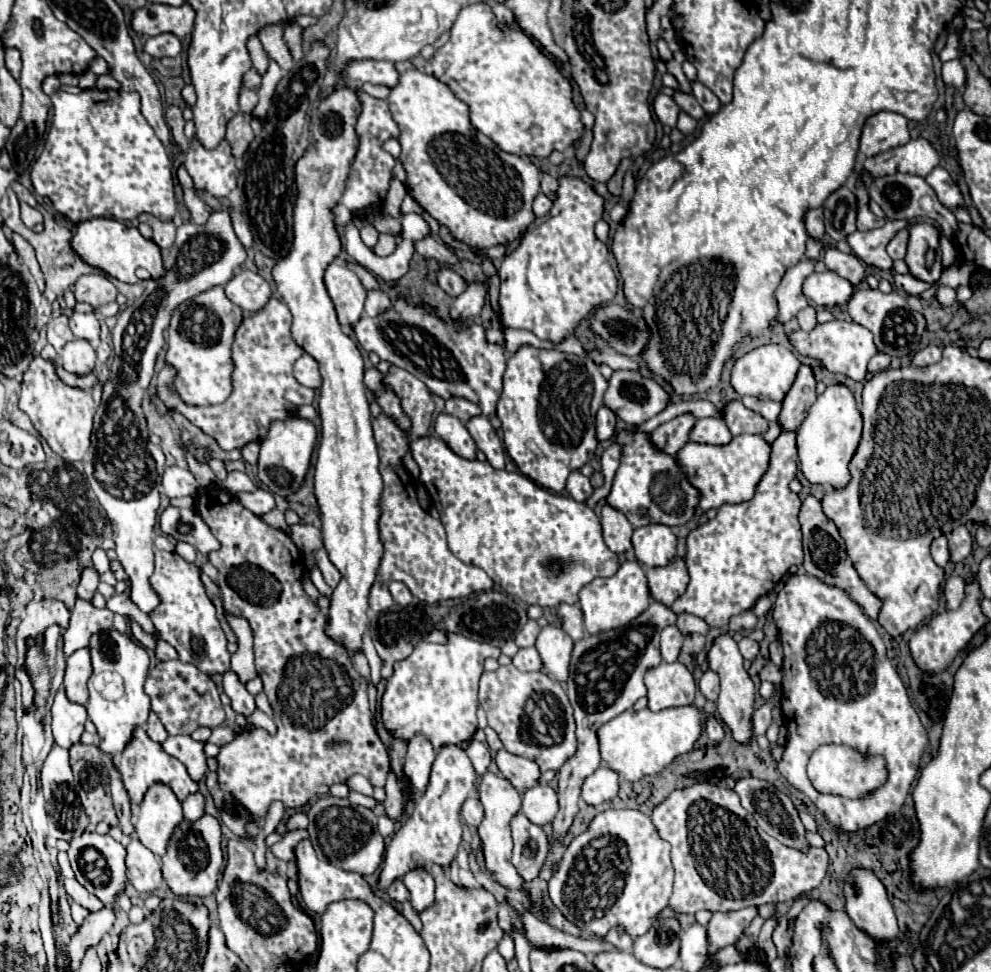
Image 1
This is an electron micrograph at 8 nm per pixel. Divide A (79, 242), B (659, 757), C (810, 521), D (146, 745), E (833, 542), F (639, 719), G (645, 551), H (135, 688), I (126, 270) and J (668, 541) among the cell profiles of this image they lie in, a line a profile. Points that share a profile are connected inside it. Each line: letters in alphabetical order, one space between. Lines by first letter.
A I
B F
C E
D
G J
H

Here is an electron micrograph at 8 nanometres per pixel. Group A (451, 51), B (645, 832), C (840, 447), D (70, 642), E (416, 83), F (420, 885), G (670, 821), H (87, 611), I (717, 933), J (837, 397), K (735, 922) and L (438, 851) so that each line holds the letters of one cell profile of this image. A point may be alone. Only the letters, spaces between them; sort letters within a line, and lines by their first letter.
A
B
C J
D H
E
F
G
I K
L

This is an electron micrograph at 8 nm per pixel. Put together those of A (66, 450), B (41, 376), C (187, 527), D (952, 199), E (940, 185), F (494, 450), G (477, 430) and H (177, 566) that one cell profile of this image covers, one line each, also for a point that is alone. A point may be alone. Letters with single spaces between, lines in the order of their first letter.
A B
C
D E
F G
H

